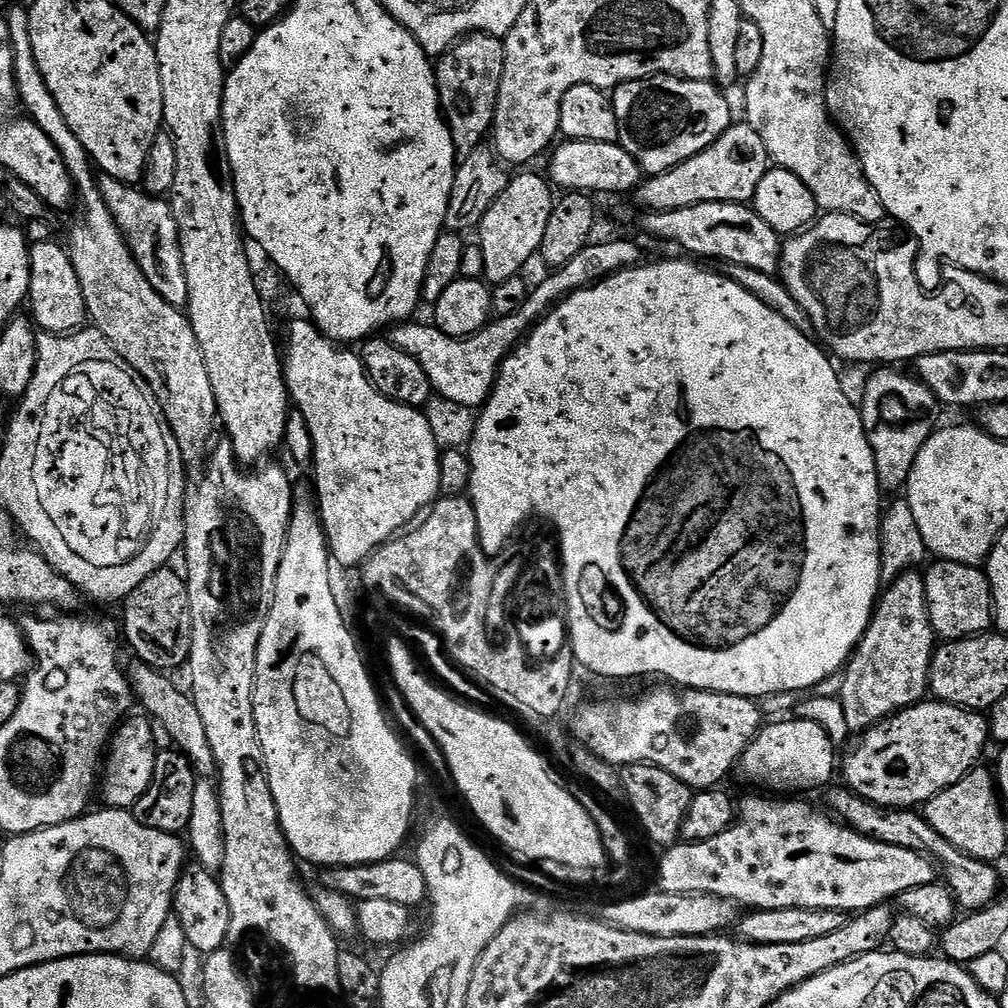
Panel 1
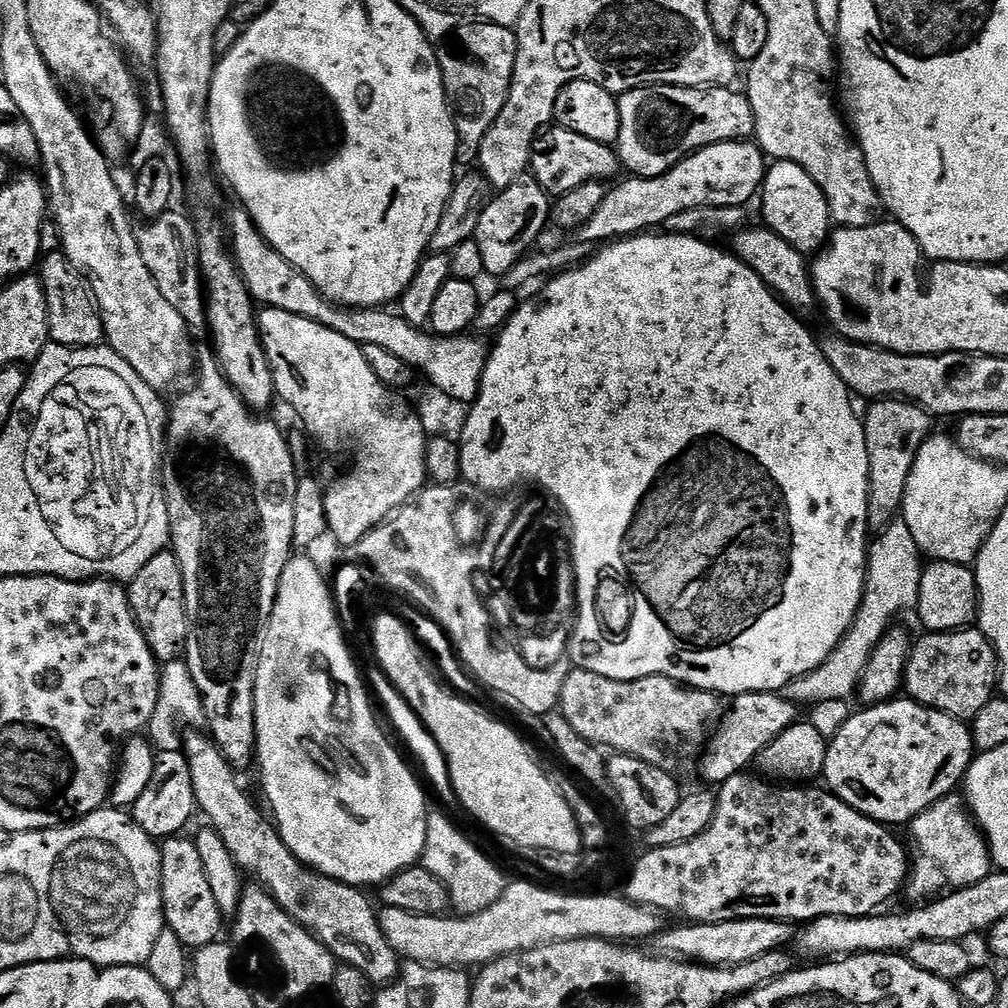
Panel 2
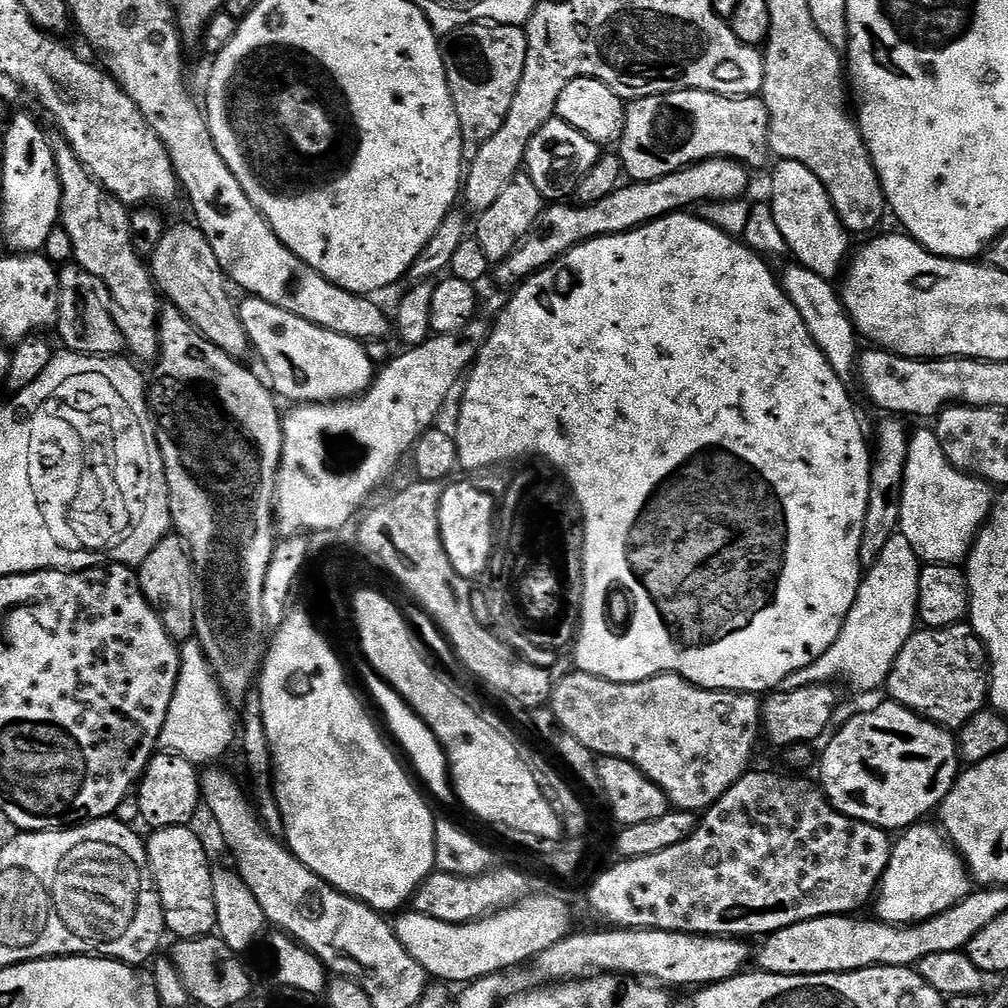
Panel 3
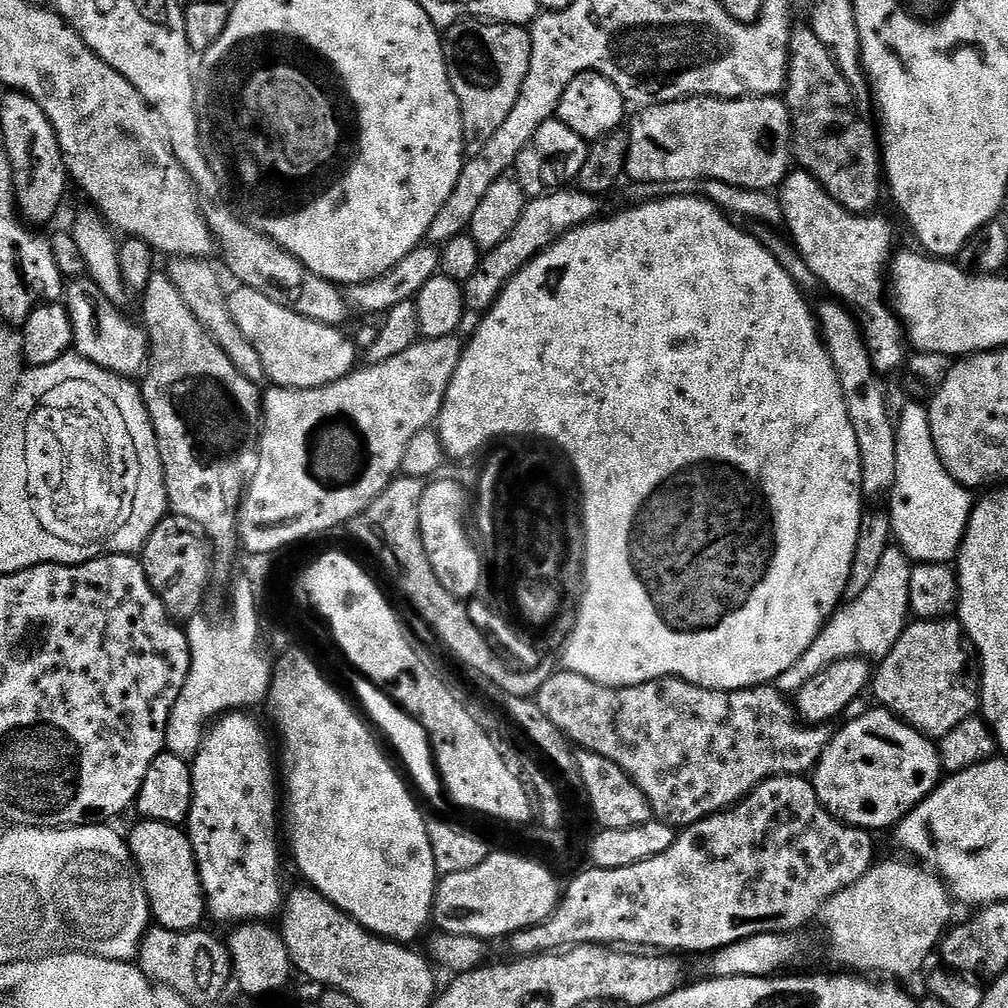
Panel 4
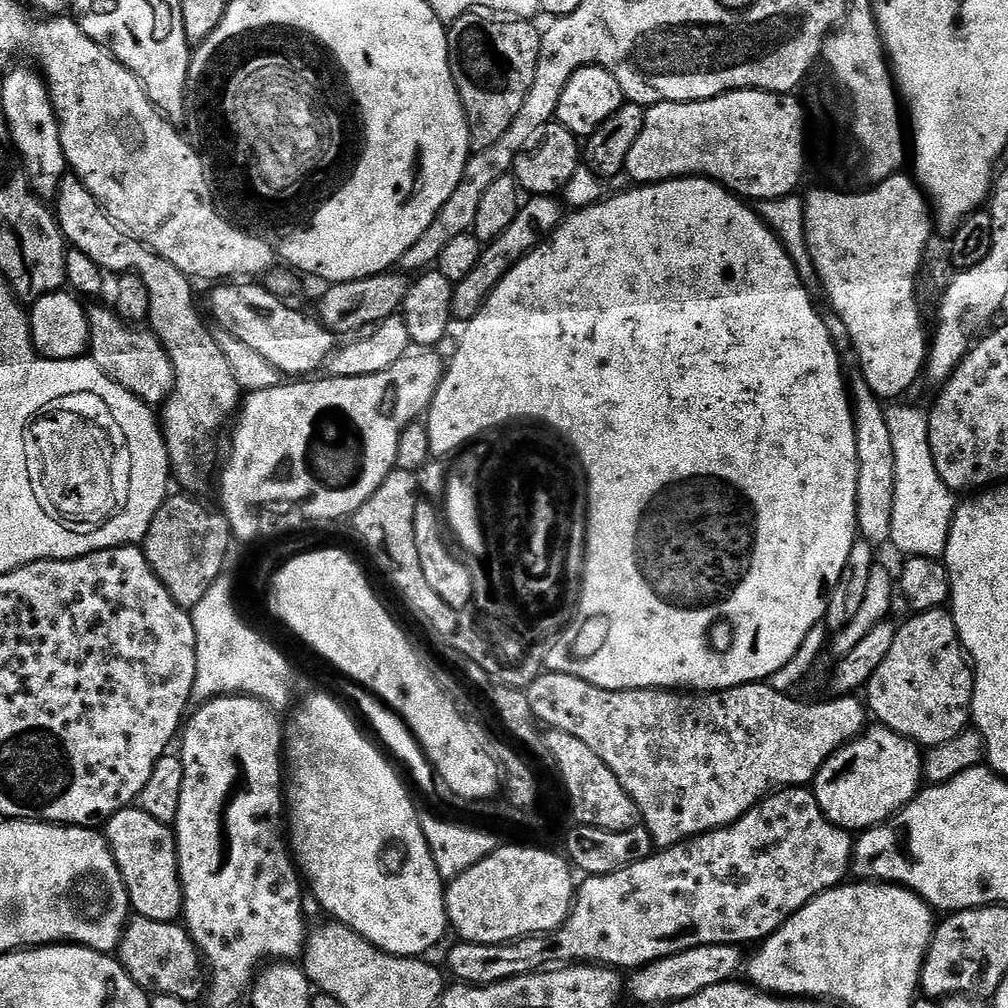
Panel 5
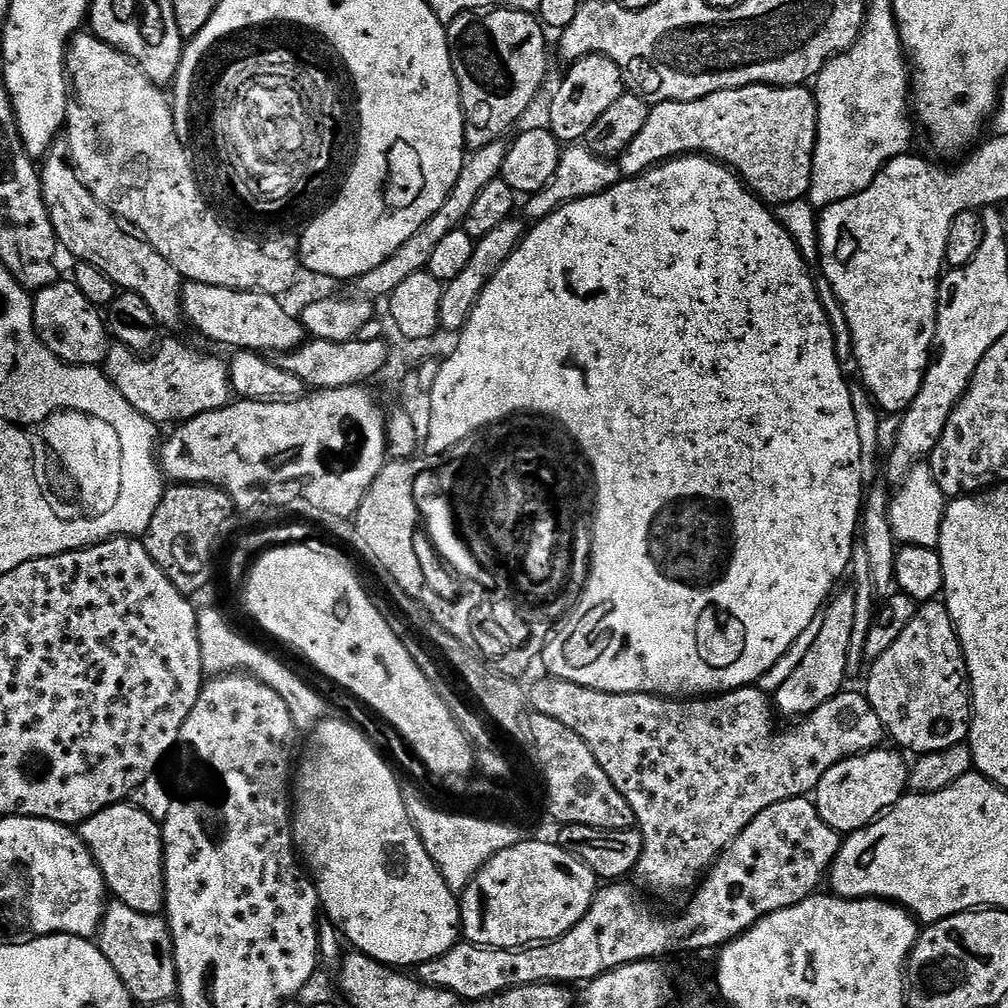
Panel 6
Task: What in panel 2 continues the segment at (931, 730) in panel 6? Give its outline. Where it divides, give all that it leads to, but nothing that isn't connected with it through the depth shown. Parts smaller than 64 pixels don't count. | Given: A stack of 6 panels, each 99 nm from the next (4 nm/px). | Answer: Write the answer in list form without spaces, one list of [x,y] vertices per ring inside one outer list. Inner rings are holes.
[[[975,627],[961,628],[959,632],[928,632],[913,643],[908,653],[904,688],[907,699],[971,722],[978,710],[997,695],[999,674],[996,649]]]

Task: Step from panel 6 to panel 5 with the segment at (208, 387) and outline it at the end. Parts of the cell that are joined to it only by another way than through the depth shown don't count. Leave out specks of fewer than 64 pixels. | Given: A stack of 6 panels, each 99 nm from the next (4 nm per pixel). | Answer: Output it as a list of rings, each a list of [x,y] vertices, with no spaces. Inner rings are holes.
[[[111,307],[87,309],[88,313],[88,352],[90,358],[118,386],[130,390],[143,404],[163,405],[176,385],[174,366],[168,352],[151,330],[125,323]]]

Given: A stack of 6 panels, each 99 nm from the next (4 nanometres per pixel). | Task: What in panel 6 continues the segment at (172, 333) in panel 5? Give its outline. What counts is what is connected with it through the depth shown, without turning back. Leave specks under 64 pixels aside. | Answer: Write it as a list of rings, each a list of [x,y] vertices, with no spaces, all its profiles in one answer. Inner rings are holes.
[[[53,147],[43,157],[38,168],[42,194],[59,247],[63,251],[65,248],[70,255],[77,256],[77,261],[98,266],[102,274],[106,274],[116,283],[117,289],[133,292],[142,298],[158,325],[178,323],[182,320],[185,286],[178,270],[174,270],[174,266],[170,266],[170,262],[166,262],[166,258],[158,254],[158,250],[154,250],[154,246],[150,246],[147,240],[122,226],[109,208],[96,201],[94,194],[90,194],[90,190],[81,182],[75,168],[65,156],[63,147]]]

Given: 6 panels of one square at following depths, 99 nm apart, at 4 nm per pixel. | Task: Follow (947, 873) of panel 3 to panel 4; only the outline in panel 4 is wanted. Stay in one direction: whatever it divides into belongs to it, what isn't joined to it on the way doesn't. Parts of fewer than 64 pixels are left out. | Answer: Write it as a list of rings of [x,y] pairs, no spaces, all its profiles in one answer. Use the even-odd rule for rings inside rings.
[[[904,859],[905,861],[882,860],[873,863],[869,872],[862,878],[858,878],[854,886],[830,898],[830,902],[823,910],[822,921],[824,920],[824,932],[828,935],[828,944],[832,947],[832,960],[844,967],[841,969],[852,974],[881,972],[884,975],[881,977],[895,978],[900,981],[914,975],[927,962],[928,955],[931,952],[933,955],[937,951],[942,937],[953,923],[954,901],[947,884],[935,871],[919,863],[909,862],[907,859]]]

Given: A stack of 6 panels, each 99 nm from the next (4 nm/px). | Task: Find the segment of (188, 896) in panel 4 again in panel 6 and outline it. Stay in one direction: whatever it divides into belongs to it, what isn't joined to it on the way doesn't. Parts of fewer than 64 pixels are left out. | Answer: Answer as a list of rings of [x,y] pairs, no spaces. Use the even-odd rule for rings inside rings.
[[[131,802],[115,804],[85,820],[79,825],[78,831],[84,839],[84,845],[96,859],[100,873],[104,875],[107,891],[111,895],[113,892],[116,895],[113,897],[119,903],[130,906],[130,910],[138,910],[151,916],[164,912],[164,833],[161,825],[150,818],[150,814],[138,810]]]

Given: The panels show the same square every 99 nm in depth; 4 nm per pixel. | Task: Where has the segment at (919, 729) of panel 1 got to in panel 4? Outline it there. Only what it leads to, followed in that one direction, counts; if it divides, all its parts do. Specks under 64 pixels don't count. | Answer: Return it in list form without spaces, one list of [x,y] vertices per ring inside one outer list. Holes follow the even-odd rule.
[[[872,706],[862,718],[847,722],[843,725],[841,732],[837,731],[832,737],[832,741],[826,746],[826,750],[820,755],[819,762],[816,763],[814,769],[814,783],[816,785],[816,793],[818,798],[823,802],[824,808],[831,816],[843,824],[853,824],[856,828],[867,828],[869,830],[877,830],[876,828],[895,829],[896,825],[903,820],[906,814],[910,814],[910,810],[914,810],[921,804],[925,798],[936,789],[937,784],[942,779],[942,769],[940,767],[940,750],[939,747],[929,737],[920,733],[917,728],[912,728],[905,720],[900,720],[893,712],[888,712],[879,706]]]

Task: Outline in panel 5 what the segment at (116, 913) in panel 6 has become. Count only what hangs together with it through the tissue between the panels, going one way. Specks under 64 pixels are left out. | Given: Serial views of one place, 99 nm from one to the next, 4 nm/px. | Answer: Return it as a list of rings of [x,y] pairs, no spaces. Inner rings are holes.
[[[133,915],[120,939],[120,965],[149,994],[169,995],[194,1002],[206,992],[206,964],[183,923],[154,922],[150,918]]]

